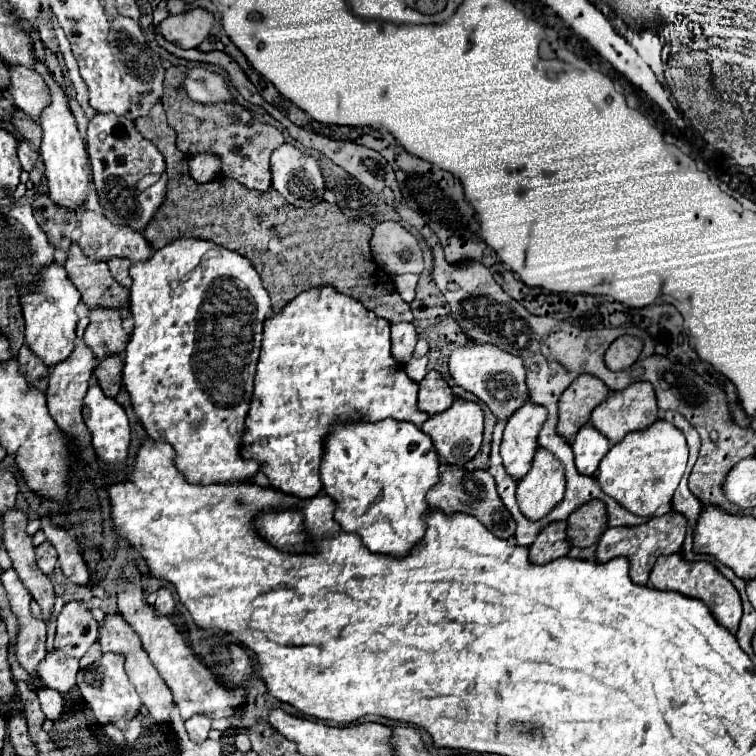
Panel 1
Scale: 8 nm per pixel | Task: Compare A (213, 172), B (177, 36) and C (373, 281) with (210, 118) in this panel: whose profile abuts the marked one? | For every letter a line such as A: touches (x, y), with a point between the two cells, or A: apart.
A: touches (210, 154)
B: apart
C: touches (173, 129)

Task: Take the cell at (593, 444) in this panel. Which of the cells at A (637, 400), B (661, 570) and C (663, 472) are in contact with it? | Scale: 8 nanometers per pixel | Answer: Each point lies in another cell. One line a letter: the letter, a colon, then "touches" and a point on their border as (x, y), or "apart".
A: touches (600, 431)
B: apart
C: touches (601, 460)

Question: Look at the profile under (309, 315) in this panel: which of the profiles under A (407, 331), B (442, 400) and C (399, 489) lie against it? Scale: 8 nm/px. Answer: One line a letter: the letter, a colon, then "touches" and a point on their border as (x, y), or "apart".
A: touches (390, 346)
B: touches (417, 404)
C: touches (352, 422)

